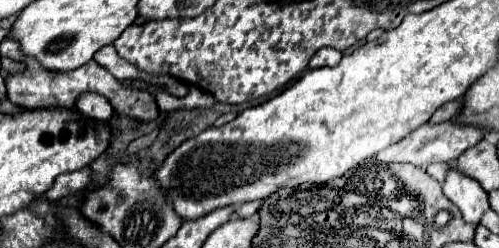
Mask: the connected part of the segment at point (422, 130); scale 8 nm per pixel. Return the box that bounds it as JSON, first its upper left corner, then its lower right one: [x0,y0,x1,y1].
[377,122,483,168]

